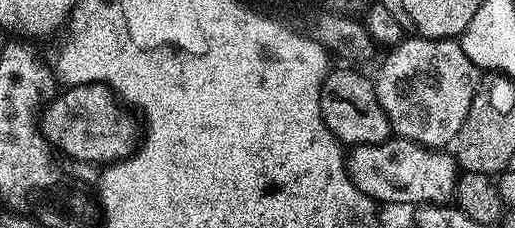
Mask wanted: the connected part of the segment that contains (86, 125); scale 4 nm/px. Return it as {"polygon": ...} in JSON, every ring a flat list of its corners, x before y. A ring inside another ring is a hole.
{"polygon":[[81,83,75,87,67,86,59,90,54,98,47,102,40,115,42,134,46,136,52,147,63,156,71,155,82,163,102,163,109,165,117,163,119,159,127,159,133,155,140,143,140,123,129,106,123,105,120,99,104,83]]}

